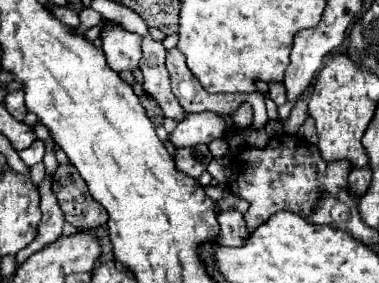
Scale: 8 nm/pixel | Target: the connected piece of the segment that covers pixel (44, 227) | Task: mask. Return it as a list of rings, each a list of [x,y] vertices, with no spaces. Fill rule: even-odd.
[[[44,178],[40,184],[40,210],[42,210],[42,220],[38,224],[38,236],[30,246],[20,250],[16,254],[16,264],[20,266],[24,260],[28,260],[32,254],[42,250],[44,246],[52,244],[56,238],[62,236],[64,228],[64,214],[60,212],[60,206],[52,194],[52,178]]]

